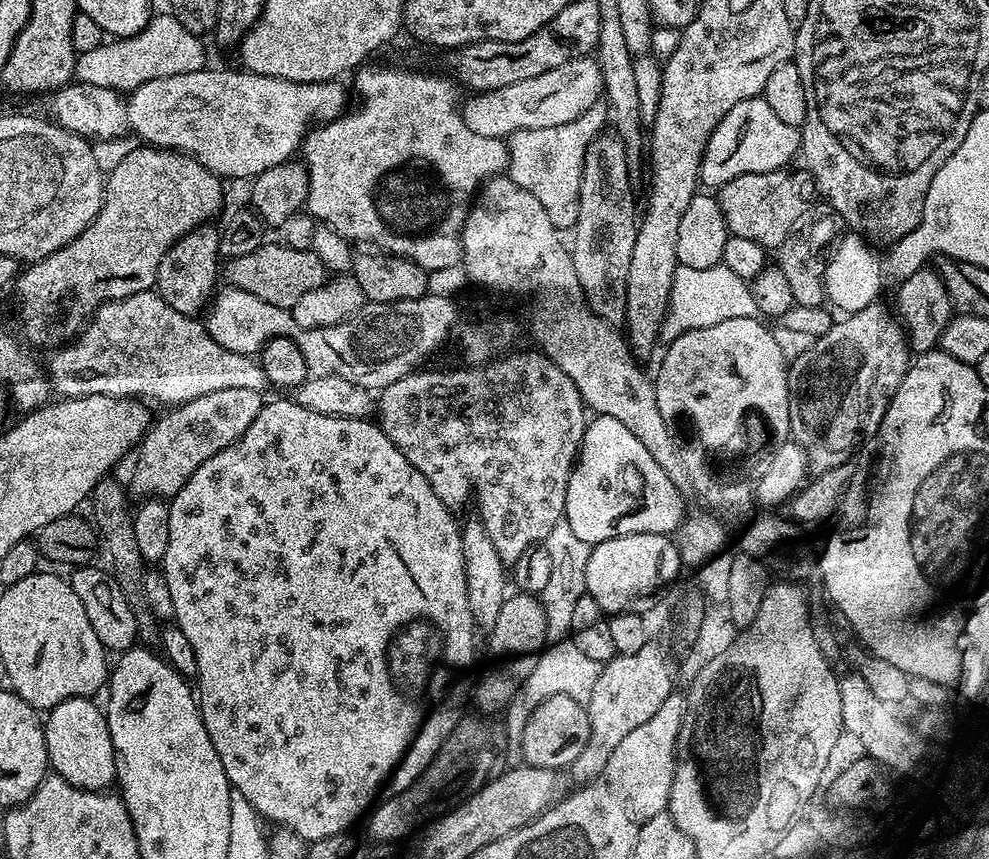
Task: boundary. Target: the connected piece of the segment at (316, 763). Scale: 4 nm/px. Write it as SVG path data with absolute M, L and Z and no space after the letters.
M288 398L288 400L271 400L271 399L269 399L269 400L268 400L268 401L267 401L267 403L265 403L265 405L264 405L264 408L263 408L263 409L262 409L262 410L261 410L261 412L260 412L260 413L259 413L259 414L258 414L258 418L254 418L254 422L250 422L250 426L249 426L249 427L248 427L248 429L247 429L247 430L246 430L246 432L245 432L245 433L244 433L244 434L242 434L242 435L241 435L241 436L240 436L240 437L238 437L238 438L237 438L237 440L236 440L236 441L235 441L235 442L233 442L233 443L232 443L232 444L231 444L231 445L230 445L230 446L226 446L226 450L218 450L218 454L214 454L214 458L206 458L206 462L202 462L202 466L198 466L198 470L194 470L194 474L190 474L190 478L189 478L189 479L188 479L188 481L187 481L187 482L186 482L186 486L182 486L182 490L178 490L178 494L177 494L177 495L176 495L176 496L174 496L174 497L171 497L171 500L170 500L170 503L169 503L169 504L168 504L168 513L169 513L169 514L170 514L170 542L169 542L169 543L168 543L168 545L166 545L166 554L165 554L165 555L164 555L164 559L163 559L163 561L162 561L162 571L163 571L163 573L164 573L164 577L165 577L165 578L166 578L166 586L170 586L170 598L171 598L171 599L172 599L172 601L173 601L173 602L174 602L174 624L175 624L175 625L176 625L176 626L178 626L178 627L180 627L180 628L181 628L181 630L182 630L182 633L184 633L184 634L186 634L186 639L187 639L187 641L189 641L189 642L190 642L190 645L191 645L191 649L193 649L193 650L194 650L194 657L195 657L195 661L196 661L196 663L197 663L197 674L196 674L196 676L195 676L195 677L194 677L194 680L195 680L195 683L196 683L196 684L197 684L197 685L198 685L198 703L199 703L199 706L200 706L200 713L201 713L201 714L202 714L202 722L203 722L203 723L204 723L204 725L205 725L205 726L206 726L206 734L210 734L210 742L214 742L214 750L218 750L218 758L222 758L222 770L226 770L226 778L227 778L227 779L228 779L228 782L229 782L229 784L231 784L231 785L232 785L232 787L233 787L233 789L234 789L234 791L235 791L235 792L237 792L237 793L238 793L238 794L242 794L242 798L246 798L246 802L250 802L250 806L254 806L254 810L255 810L255 811L256 811L256 812L257 812L257 813L258 813L258 814L259 814L259 816L261 816L261 818L263 818L263 819L264 819L264 820L265 820L265 821L268 821L268 820L273 820L273 821L272 821L272 822L271 822L271 823L272 823L272 824L273 824L273 825L276 825L276 826L279 826L279 827L282 827L282 828L289 828L289 829L290 829L290 830L294 830L294 834L298 834L298 835L299 835L299 836L301 836L301 838L303 838L303 839L304 839L304 840L306 840L306 841L309 841L309 842L311 842L311 841L314 841L314 840L324 840L324 839L326 839L326 837L327 837L327 836L338 836L338 835L341 835L341 834L344 834L344 833L347 833L347 832L348 832L348 831L349 831L349 829L351 829L351 828L348 828L348 827L350 827L350 826L351 826L351 824L352 824L352 823L354 823L354 822L355 822L355 820L356 820L356 819L358 819L358 818L359 818L359 816L360 816L360 815L362 815L362 816L361 816L361 817L363 817L363 816L364 816L364 815L365 815L365 813L367 813L367 812L368 812L368 811L369 811L369 809L371 809L371 808L372 808L372 807L373 807L373 805L375 805L375 804L376 804L376 803L377 803L377 801L379 801L379 800L380 800L380 799L381 799L381 797L383 797L383 796L384 796L384 795L385 795L385 794L387 794L387 795L388 795L388 796L399 796L399 795L400 795L400 793L402 793L402 792L405 792L405 791L406 791L406 789L407 789L407 788L408 788L408 787L410 787L410 785L411 785L411 784L412 784L412 783L413 783L413 782L415 782L415 780L417 780L417 778L419 778L419 777L420 777L420 776L421 776L421 775L422 775L422 774L423 774L423 773L424 773L424 772L425 772L425 770L427 770L427 769L428 769L428 767L429 767L429 766L430 766L430 762L431 762L431 761L432 761L432 760L433 760L433 758L434 758L434 757L435 757L435 756L436 756L436 755L437 755L437 754L438 754L438 750L439 750L439 749L440 749L440 747L441 747L441 746L442 746L442 742L443 742L443 741L444 741L444 739L445 739L445 738L446 738L446 737L447 737L447 736L448 736L448 735L450 735L450 733L452 733L452 732L453 732L453 730L454 730L454 729L455 729L455 728L456 728L456 726L457 726L457 724L459 724L459 723L460 723L460 721L461 721L461 719L462 719L462 713L460 713L460 672L464 672L464 671L466 671L466 670L467 670L467 668L468 668L468 667L470 667L470 666L471 666L471 664L472 664L472 663L474 663L474 662L475 662L475 660L476 660L476 636L475 636L475 634L474 634L474 633L472 633L472 628L473 628L473 629L474 629L474 621L473 621L473 619L472 619L472 611L471 611L471 610L470 610L470 598L469 598L469 597L468 597L468 591L467 591L467 590L466 590L466 570L465 570L465 569L464 569L464 551L463 551L463 550L462 550L462 542L461 542L461 541L460 541L460 533L461 533L461 531L462 531L462 528L461 528L461 525L460 525L460 524L459 524L459 523L458 523L458 524L457 524L457 525L456 525L456 520L455 520L455 518L454 518L454 517L452 517L452 516L455 516L455 515L454 515L454 512L453 512L453 509L450 509L450 508L447 508L447 507L446 507L446 505L445 505L445 504L443 504L443 503L442 503L442 501L440 501L440 499L439 499L439 498L438 498L438 494L434 494L434 490L433 490L433 489L432 489L432 487L431 487L431 486L430 486L430 482L426 482L426 478L425 478L425 477L424 477L424 475L422 475L422 474L421 474L421 473L420 473L420 472L419 472L419 471L418 471L418 470L414 470L414 466L410 466L410 462L409 462L409 461L408 461L408 459L407 459L407 458L406 458L406 454L402 454L402 450L398 450L398 446L394 446L394 442L390 442L390 438L386 438L386 434L385 434L385 433L384 433L384 431L382 431L382 430L381 430L381 429L380 429L380 426L379 426L379 423L376 423L376 422L373 422L373 421L372 421L372 420L371 420L371 419L368 419L368 418L350 418L350 417L349 417L349 416L331 416L331 415L330 415L330 414L318 414L318 413L317 413L317 412L315 412L315 411L314 411L314 410L306 410L306 406L302 406L302 405L301 405L301 404L297 404L297 403L296 403L296 401L295 401L295 399L292 399L292 398Z

